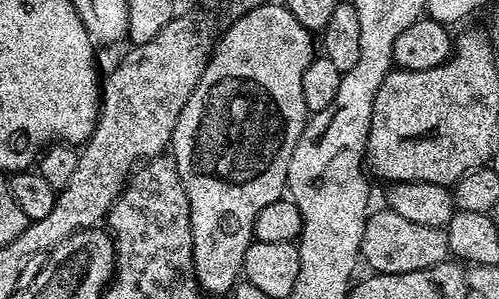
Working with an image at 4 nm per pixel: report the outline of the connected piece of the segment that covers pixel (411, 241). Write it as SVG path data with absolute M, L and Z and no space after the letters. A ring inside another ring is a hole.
M388 208L381 209L375 209L366 219L360 255L361 261L367 262L373 273L420 272L424 268L432 268L436 264L447 261L450 245L446 239L445 229L428 224L416 224L412 220L404 220L404 216L396 216L396 212Z

